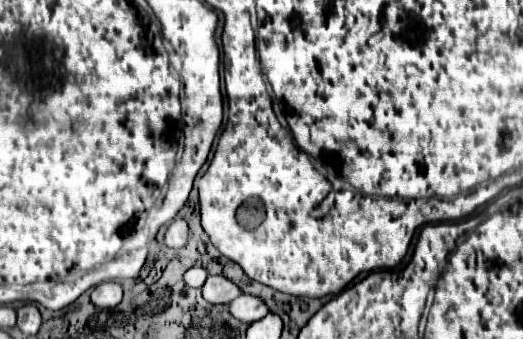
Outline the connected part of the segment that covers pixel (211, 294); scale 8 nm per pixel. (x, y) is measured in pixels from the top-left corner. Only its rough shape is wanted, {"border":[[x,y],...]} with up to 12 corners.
{"border":[[219,275],[201,287],[207,303],[225,303],[241,295],[239,287]]}

